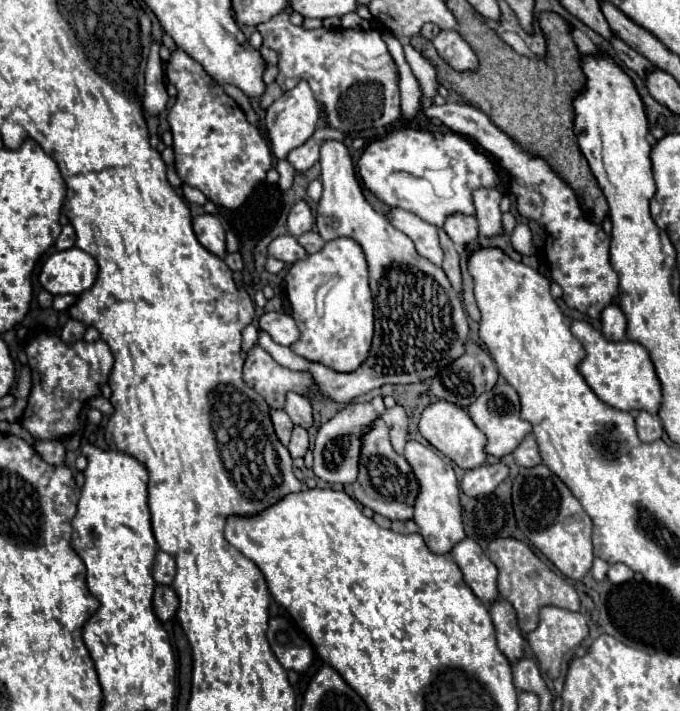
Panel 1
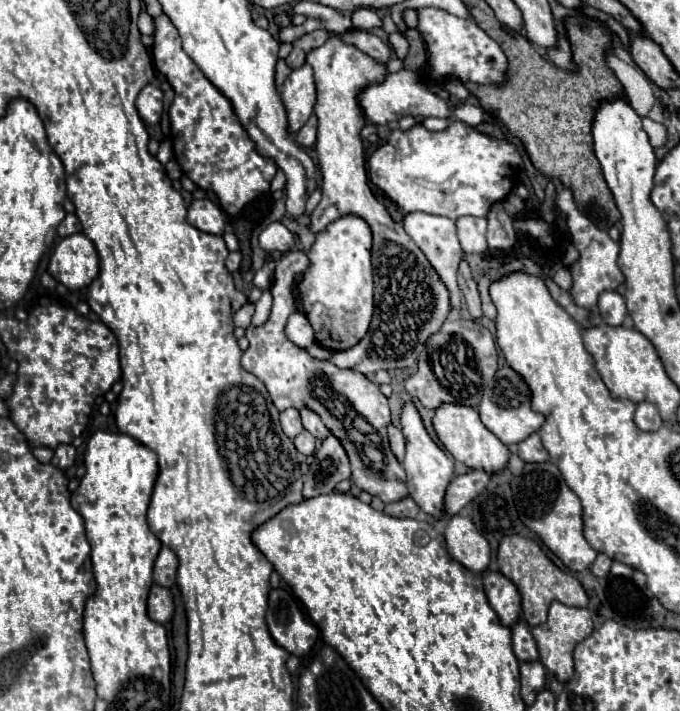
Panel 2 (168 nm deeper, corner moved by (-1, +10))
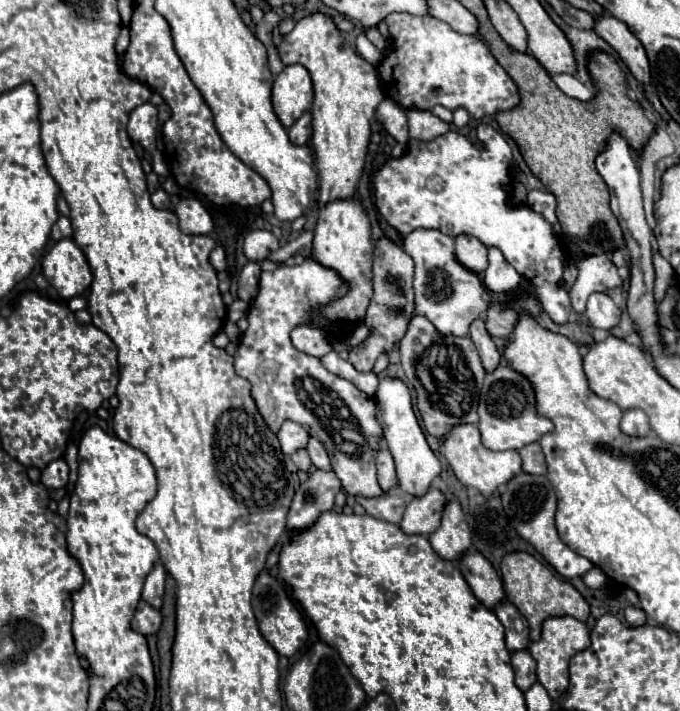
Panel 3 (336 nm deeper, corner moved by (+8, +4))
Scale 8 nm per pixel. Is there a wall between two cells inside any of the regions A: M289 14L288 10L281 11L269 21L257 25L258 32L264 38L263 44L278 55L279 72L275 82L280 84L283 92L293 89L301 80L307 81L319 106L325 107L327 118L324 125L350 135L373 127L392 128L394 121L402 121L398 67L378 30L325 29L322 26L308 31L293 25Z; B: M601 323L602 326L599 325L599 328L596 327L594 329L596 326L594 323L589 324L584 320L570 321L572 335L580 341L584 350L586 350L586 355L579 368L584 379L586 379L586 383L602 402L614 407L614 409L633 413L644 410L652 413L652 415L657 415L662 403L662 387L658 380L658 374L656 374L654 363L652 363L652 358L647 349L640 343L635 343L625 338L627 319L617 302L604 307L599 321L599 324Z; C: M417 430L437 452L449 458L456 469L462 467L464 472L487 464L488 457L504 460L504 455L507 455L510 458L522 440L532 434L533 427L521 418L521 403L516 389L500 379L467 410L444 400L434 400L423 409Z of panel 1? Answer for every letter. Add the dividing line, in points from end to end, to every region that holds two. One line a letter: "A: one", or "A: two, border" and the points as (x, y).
A: one
B: two, border (599, 327), (603, 335), (609, 340), (621, 340), (624, 338)
C: two, border (467, 410), (475, 426), (486, 438), (485, 451), (489, 456)

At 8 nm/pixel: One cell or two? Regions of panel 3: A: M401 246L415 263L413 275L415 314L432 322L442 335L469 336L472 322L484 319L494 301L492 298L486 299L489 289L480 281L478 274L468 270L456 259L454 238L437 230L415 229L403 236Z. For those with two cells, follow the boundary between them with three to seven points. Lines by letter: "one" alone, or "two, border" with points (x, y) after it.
A: one

